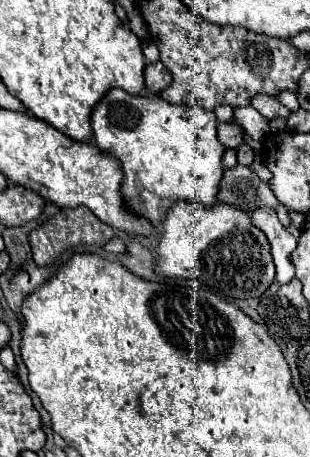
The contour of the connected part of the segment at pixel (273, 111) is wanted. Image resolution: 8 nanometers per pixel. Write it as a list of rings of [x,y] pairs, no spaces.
[[[258,94],[252,98],[252,106],[268,120],[272,118],[285,118],[287,119],[290,115],[290,111],[278,102],[276,96],[264,96],[264,94]]]

